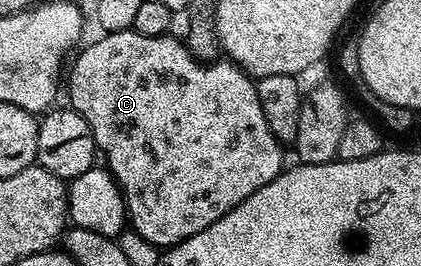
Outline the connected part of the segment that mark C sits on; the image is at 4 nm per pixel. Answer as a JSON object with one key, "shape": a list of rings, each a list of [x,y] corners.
{"shape":[[[131,28],[103,33],[100,37],[102,38],[96,39],[91,46],[83,45],[77,51],[79,54],[78,59],[74,62],[74,67],[71,70],[69,67],[70,102],[68,102],[68,106],[80,116],[84,116],[94,137],[97,153],[101,157],[102,154],[106,157],[105,165],[114,175],[115,182],[118,183],[122,195],[126,198],[129,225],[144,240],[148,240],[149,244],[159,248],[169,248],[188,240],[188,236],[196,236],[196,232],[204,232],[204,228],[208,228],[208,224],[216,224],[216,220],[220,220],[220,216],[232,212],[232,208],[236,208],[241,202],[248,200],[248,196],[252,196],[252,192],[264,188],[264,184],[276,180],[276,176],[282,173],[284,169],[283,143],[279,142],[277,136],[272,132],[272,128],[268,128],[268,120],[264,120],[264,108],[260,108],[260,96],[255,79],[239,68],[237,64],[229,60],[200,62],[190,53],[181,37],[174,38],[175,36],[170,34],[140,36],[140,32]]]}

